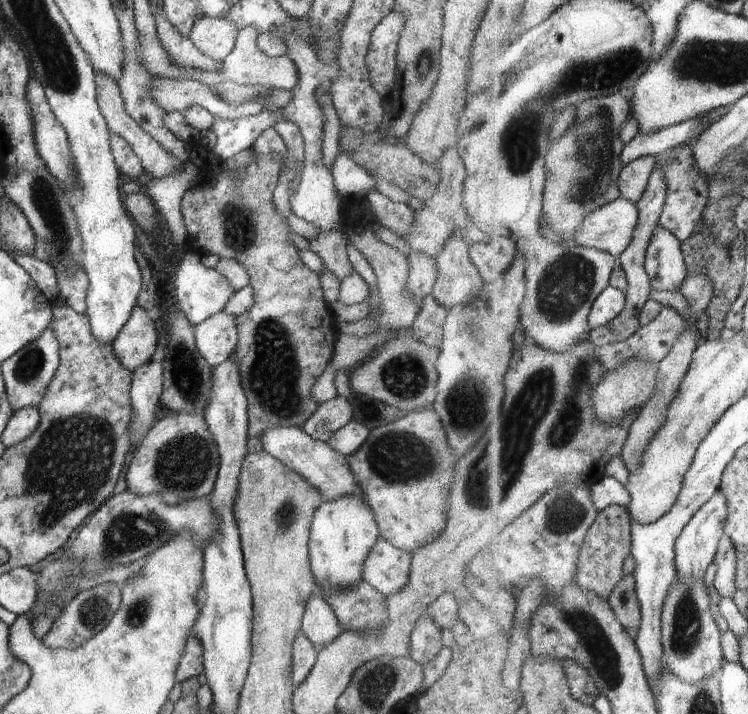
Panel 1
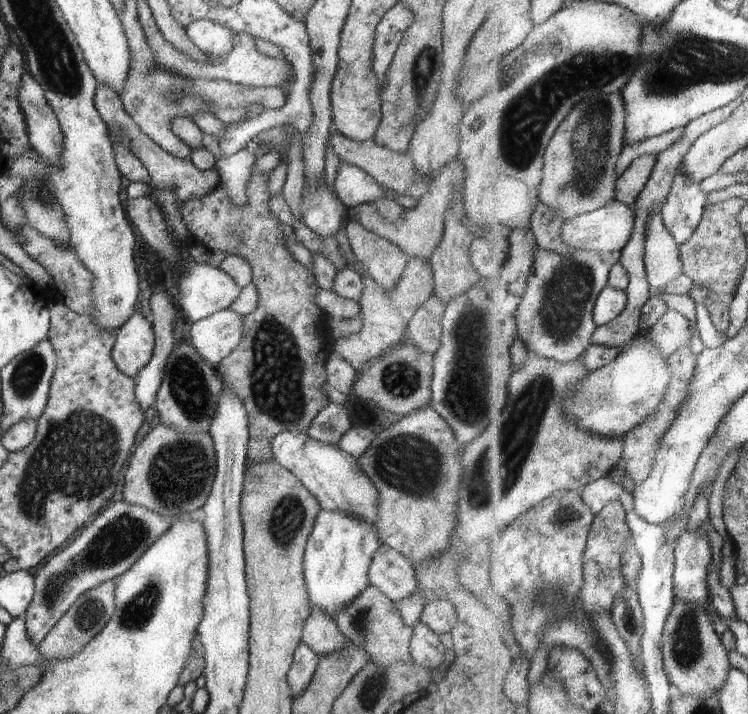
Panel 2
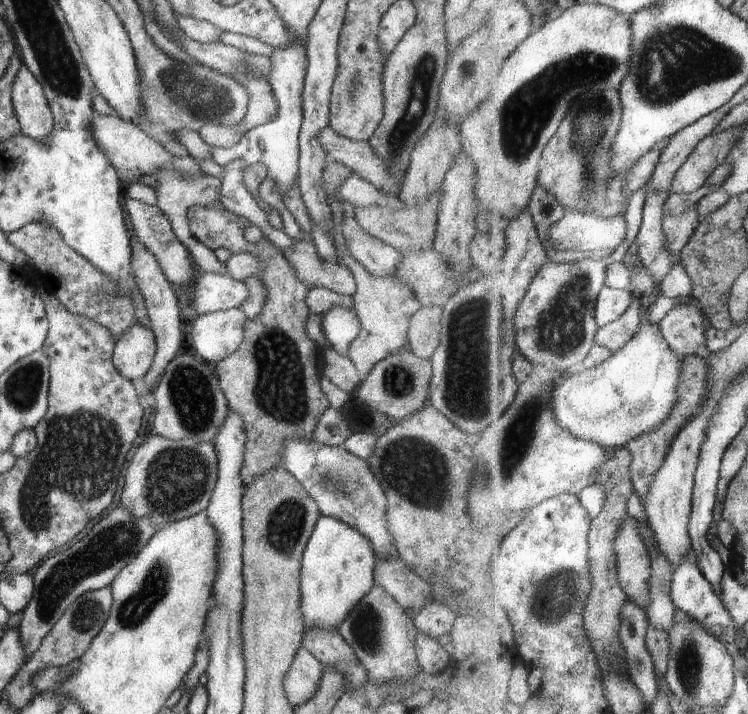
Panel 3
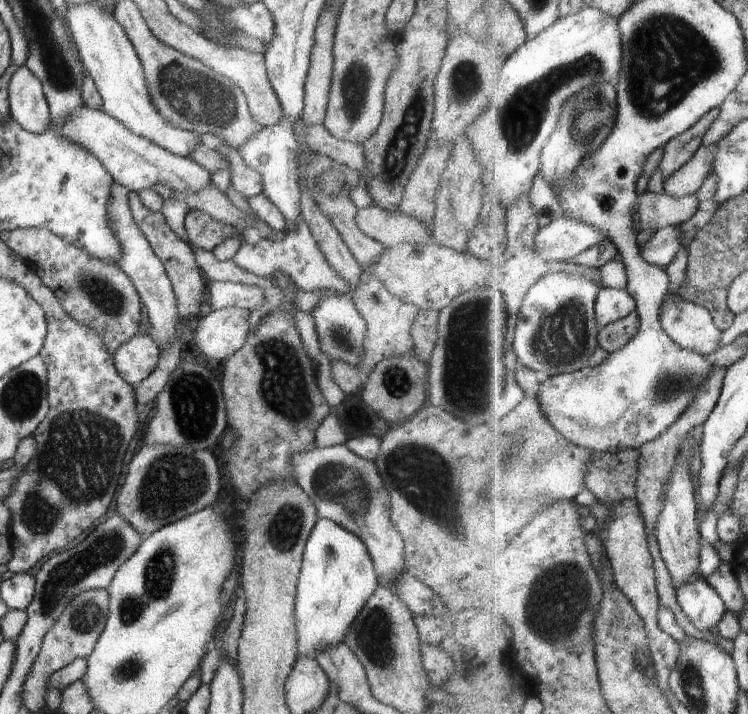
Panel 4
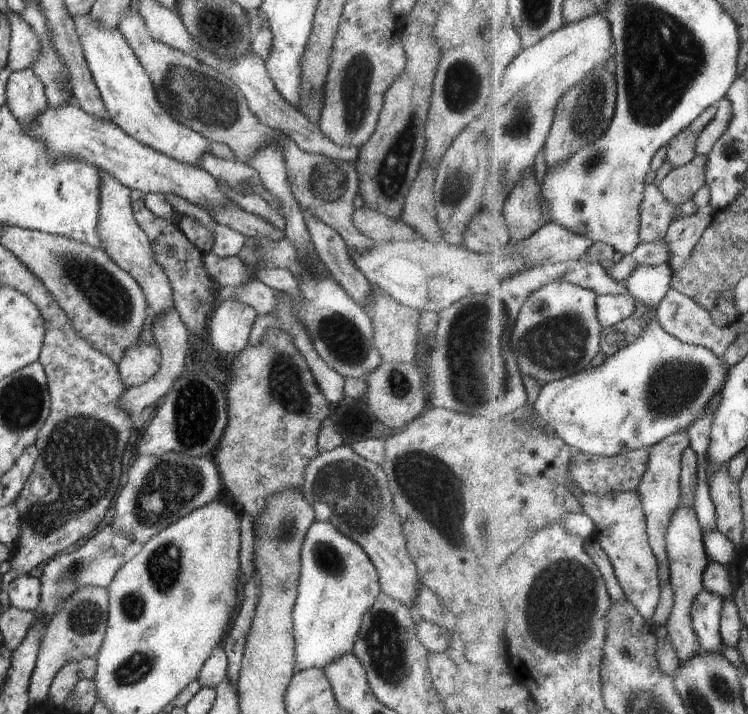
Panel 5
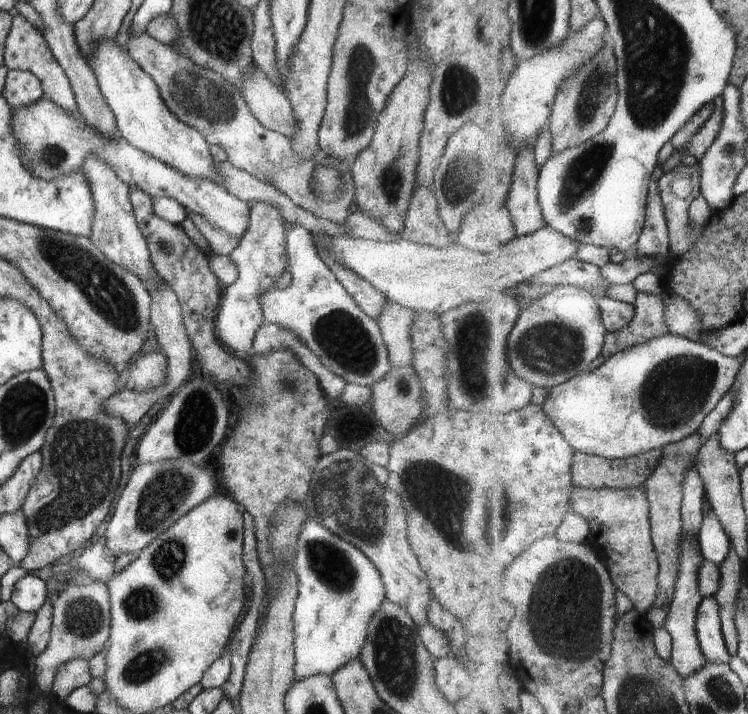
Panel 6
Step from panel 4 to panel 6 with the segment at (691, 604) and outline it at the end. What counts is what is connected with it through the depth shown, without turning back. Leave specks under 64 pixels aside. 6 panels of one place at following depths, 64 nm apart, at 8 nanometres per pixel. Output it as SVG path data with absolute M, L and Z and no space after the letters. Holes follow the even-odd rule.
M715 598L703 600L698 610L698 638L702 652L709 663L730 664L732 655L725 645L725 637L721 631L721 619Z

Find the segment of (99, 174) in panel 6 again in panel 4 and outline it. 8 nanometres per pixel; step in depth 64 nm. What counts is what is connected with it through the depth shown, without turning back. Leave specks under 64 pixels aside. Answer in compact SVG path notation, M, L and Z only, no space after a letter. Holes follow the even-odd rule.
M112 181L111 193L109 194L109 201L106 207L107 215L113 233L116 235L120 244L120 270L125 272L130 277L130 280L133 280L134 286L140 295L140 300L146 308L149 321L151 322L151 333L157 341L158 346L160 346L160 350L162 350L175 337L177 324L180 323L177 300L163 264L154 254L143 232L135 225L129 207L129 192L130 190L125 186Z

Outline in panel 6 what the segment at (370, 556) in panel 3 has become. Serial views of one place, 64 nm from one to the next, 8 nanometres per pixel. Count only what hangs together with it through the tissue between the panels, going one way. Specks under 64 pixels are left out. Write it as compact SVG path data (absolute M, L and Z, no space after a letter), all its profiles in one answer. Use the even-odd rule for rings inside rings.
M306 520L300 530L298 547L293 560L297 574L297 597L293 610L295 680L312 675L328 675L359 658L367 639L367 628L372 616L386 599L384 583L375 564L353 544L337 537L325 527Z

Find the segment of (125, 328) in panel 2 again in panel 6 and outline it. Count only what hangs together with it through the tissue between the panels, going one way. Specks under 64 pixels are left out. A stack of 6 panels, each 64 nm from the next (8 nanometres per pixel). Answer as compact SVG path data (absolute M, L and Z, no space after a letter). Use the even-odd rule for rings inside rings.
M162 353L136 355L126 366L126 388L139 393L160 389L167 380L167 366L167 358Z

